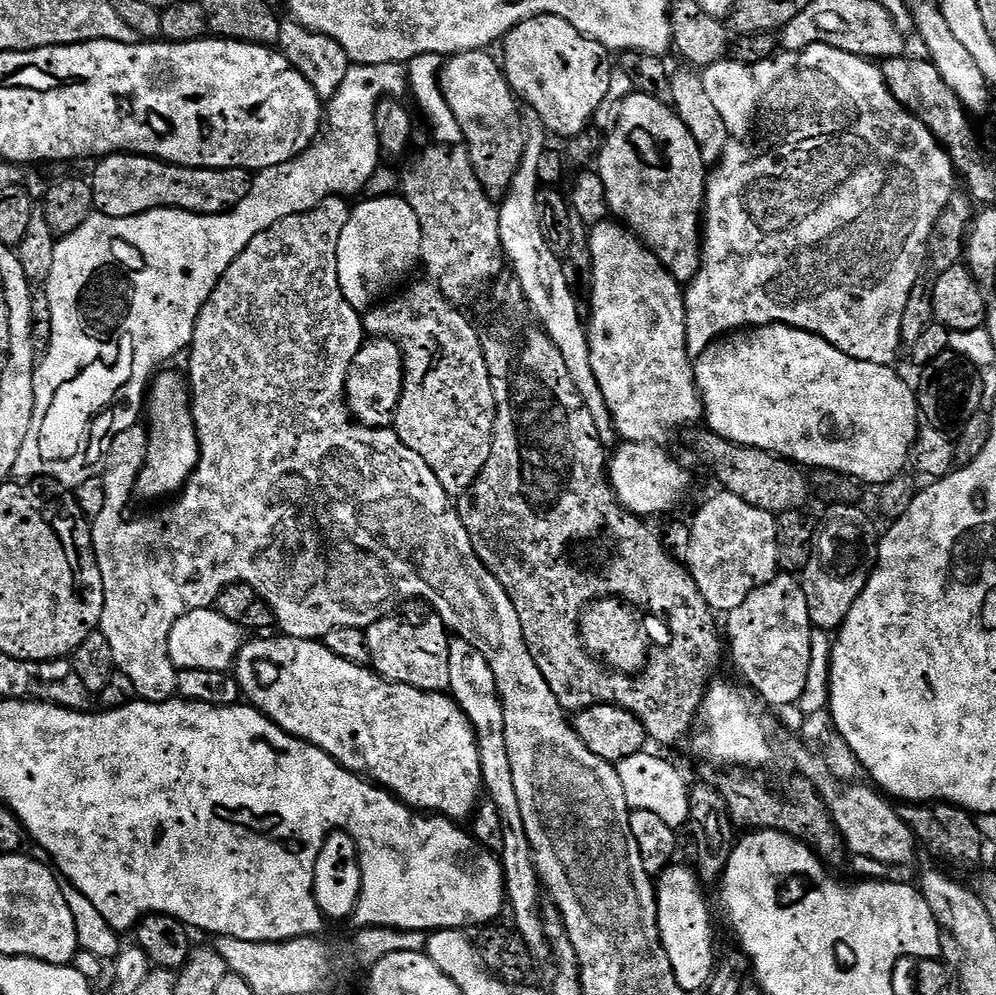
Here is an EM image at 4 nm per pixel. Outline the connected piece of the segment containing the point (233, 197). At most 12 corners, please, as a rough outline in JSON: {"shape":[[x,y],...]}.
{"shape":[[106,156],[90,175],[99,215],[155,208],[215,216],[252,189],[245,168]]}

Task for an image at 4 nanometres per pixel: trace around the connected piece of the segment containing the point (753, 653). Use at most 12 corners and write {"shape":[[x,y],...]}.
{"shape":[[778,574],[726,616],[765,701],[795,698],[814,625],[801,577]]}

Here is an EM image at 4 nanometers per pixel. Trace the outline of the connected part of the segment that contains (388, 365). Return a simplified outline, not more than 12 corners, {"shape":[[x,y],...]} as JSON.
{"shape":[[365,339],[348,367],[359,423],[389,427],[404,396],[404,354]]}

